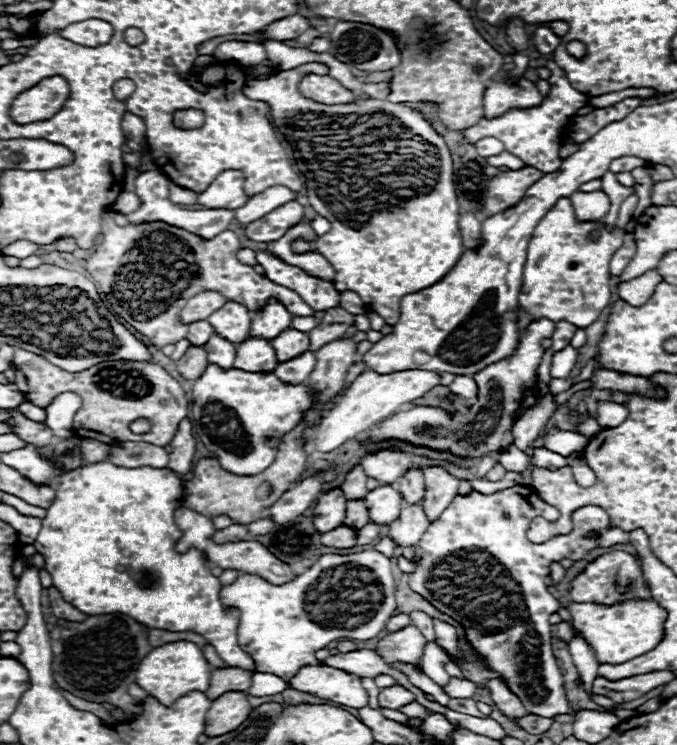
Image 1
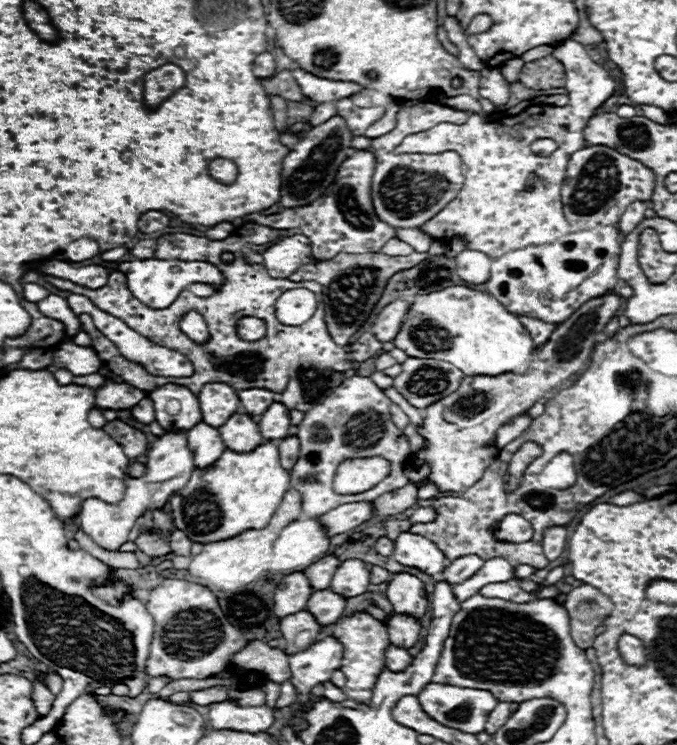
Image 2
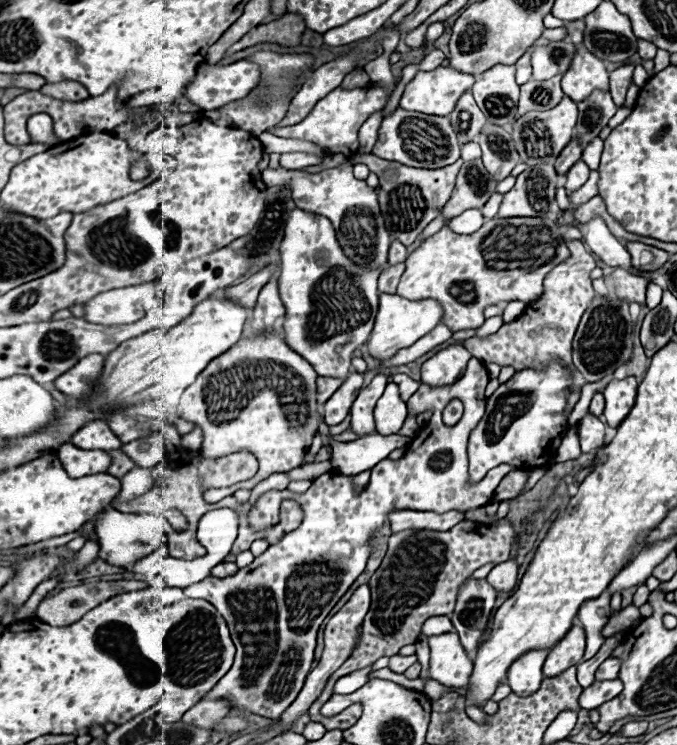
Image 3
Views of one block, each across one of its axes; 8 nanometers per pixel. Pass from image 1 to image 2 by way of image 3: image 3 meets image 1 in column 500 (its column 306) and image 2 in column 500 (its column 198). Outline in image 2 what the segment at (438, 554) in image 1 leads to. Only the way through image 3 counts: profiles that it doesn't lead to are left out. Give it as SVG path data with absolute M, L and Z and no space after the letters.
M510 580L510 582L496 582L490 586L484 586L480 590L482 596L486 598L500 598L500 600L510 600L510 602L532 602L536 600L534 592L524 592L518 584L518 580Z

